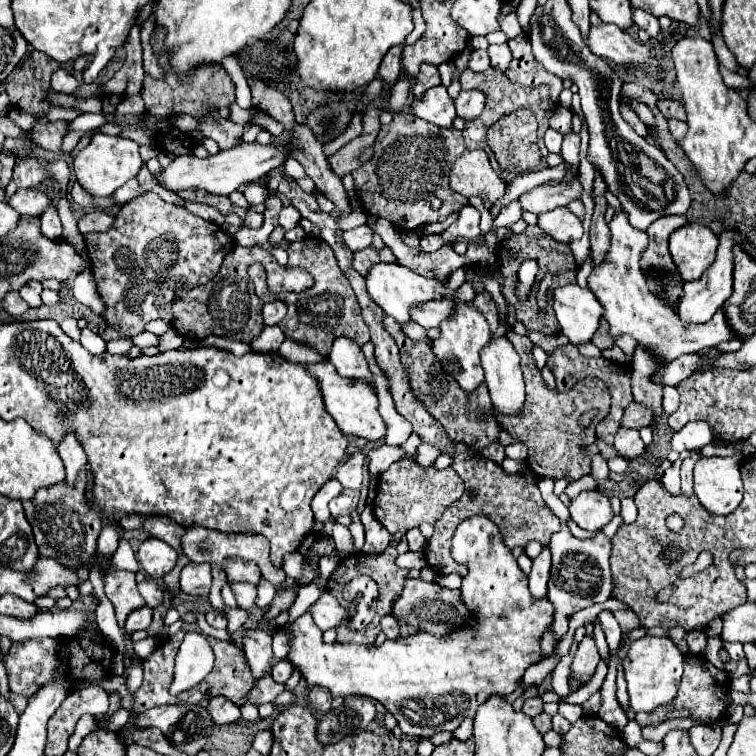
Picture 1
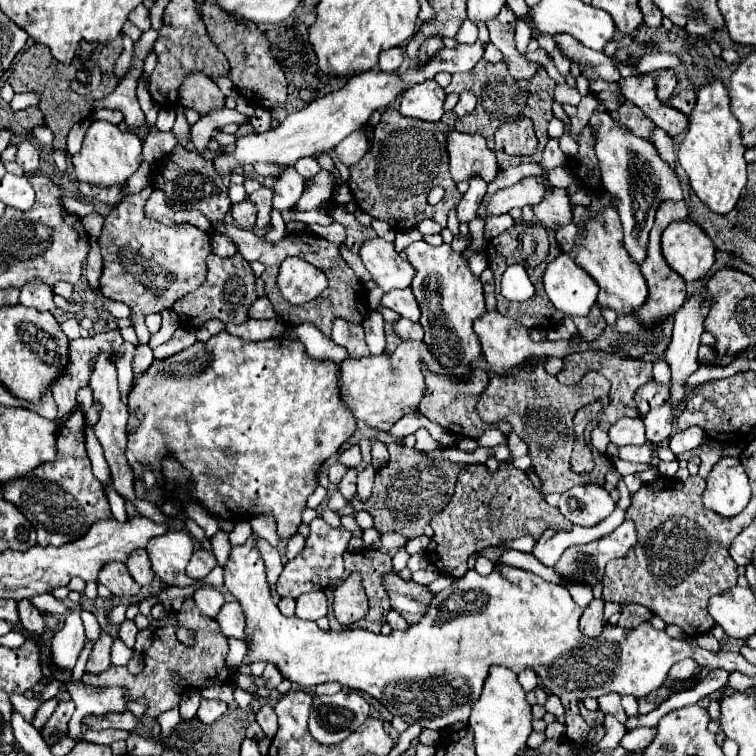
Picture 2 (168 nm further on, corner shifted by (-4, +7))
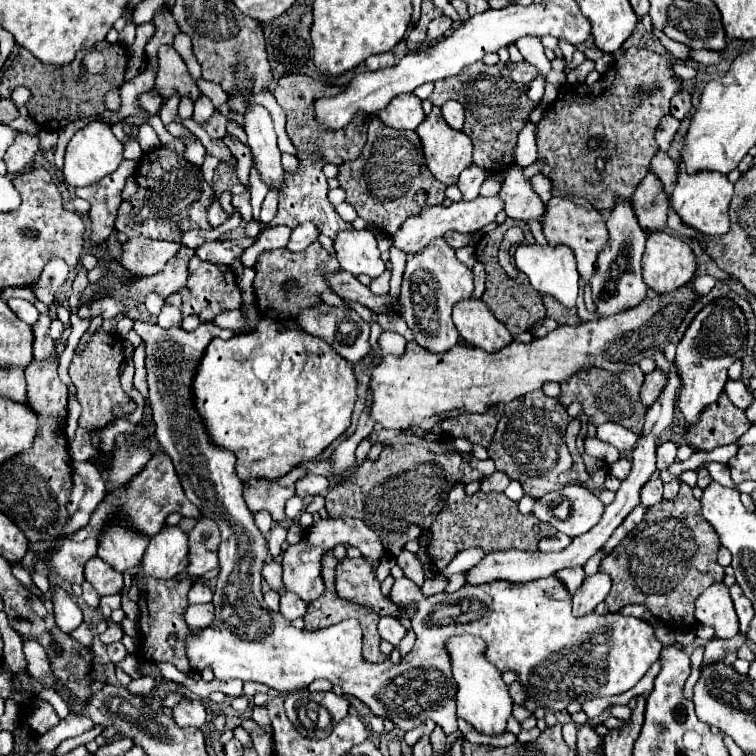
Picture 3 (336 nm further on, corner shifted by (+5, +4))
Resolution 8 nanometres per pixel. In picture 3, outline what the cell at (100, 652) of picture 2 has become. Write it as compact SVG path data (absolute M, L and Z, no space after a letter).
M82 623L78 629L74 629L74 631L72 631L72 637L74 637L76 641L80 641L84 647L92 647L92 631L88 629L86 623Z

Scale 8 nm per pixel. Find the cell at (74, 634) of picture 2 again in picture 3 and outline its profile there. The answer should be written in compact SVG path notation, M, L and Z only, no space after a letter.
M62 587L54 589L52 601L54 601L56 625L60 627L62 633L70 635L82 623L82 611L80 611L80 607L74 603L72 595L68 595Z

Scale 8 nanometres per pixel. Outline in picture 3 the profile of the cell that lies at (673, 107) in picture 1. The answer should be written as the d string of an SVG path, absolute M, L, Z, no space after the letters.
M680 91L678 95L674 95L674 99L670 101L670 115L674 115L676 119L684 119L690 111L692 103L690 103L690 93L688 91Z

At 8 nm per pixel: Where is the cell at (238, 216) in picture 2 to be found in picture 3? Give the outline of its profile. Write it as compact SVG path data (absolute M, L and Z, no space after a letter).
M214 201L212 205L210 205L210 209L208 209L208 221L210 221L210 225L212 227L218 227L218 225L222 225L224 221L228 221L230 219L230 215L222 209L222 205L218 203L218 201Z

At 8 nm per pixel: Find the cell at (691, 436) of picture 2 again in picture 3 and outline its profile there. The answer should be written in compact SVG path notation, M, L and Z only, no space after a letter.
M664 441L664 443L660 443L658 449L656 449L656 457L658 457L656 465L658 465L658 469L662 471L662 469L666 469L670 463L674 463L676 453L678 453L678 445L676 445L674 441Z

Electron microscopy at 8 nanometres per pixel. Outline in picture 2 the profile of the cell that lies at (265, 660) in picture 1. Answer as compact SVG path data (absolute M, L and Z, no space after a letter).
M225 602L219 610L219 614L215 616L215 622L219 624L219 630L223 636L237 636L239 640L243 640L243 612L239 608L237 602Z

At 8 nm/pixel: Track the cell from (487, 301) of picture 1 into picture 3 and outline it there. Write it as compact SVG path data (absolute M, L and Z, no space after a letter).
M476 263L472 267L474 271L474 293L472 293L472 299L480 299L482 293L484 293L484 267L482 263Z

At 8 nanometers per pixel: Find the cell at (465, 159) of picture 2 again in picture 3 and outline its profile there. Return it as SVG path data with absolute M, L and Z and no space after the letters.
M434 107L426 121L416 129L422 139L426 163L434 177L444 185L456 185L458 175L464 167L474 165L472 161L472 139L462 131L454 131L440 117L440 107Z

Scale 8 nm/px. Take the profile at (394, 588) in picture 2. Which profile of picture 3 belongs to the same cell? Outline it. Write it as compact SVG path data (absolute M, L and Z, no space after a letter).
M364 557L342 559L336 567L336 591L342 599L374 609L378 615L398 615L398 605L380 591L380 581Z

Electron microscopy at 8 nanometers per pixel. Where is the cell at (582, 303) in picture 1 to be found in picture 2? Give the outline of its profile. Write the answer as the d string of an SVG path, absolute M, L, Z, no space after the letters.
M565 252L547 264L543 284L549 300L563 316L587 316L599 292L595 280Z

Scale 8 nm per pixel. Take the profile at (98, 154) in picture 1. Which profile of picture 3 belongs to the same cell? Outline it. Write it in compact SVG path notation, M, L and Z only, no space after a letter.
M92 121L86 127L78 129L74 137L66 145L66 157L64 157L64 181L70 187L86 187L100 179L104 179L108 173L116 171L118 165L124 159L124 145L114 137L112 129L104 121Z

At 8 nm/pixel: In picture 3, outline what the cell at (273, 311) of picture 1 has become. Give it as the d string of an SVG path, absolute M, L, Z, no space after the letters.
M242 309L222 311L222 313L214 319L214 323L216 323L216 325L220 325L220 327L228 327L228 329L240 331L240 329L248 323L248 317L246 317L246 311L242 311Z

